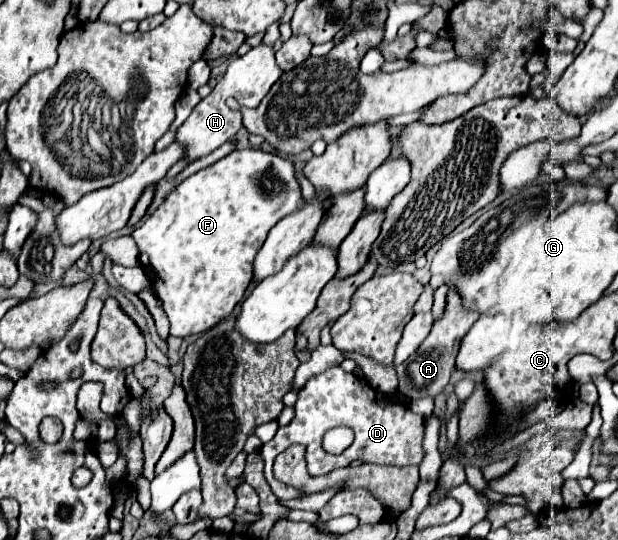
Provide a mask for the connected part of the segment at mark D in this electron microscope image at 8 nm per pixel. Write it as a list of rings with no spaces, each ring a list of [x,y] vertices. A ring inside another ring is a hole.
[[[339,365],[331,367],[307,381],[303,391],[299,393],[297,405],[295,405],[295,417],[287,427],[279,427],[277,435],[261,447],[261,455],[265,459],[265,479],[271,485],[273,493],[279,499],[297,499],[303,493],[297,487],[285,485],[277,481],[271,473],[273,461],[279,455],[279,451],[285,451],[293,443],[303,443],[307,447],[307,471],[309,475],[327,475],[333,469],[347,467],[357,459],[369,461],[369,463],[383,463],[383,465],[419,465],[423,459],[423,431],[425,431],[425,419],[417,413],[413,413],[407,405],[401,401],[377,393],[369,383],[361,381],[359,377],[345,373]],[[385,401],[385,403],[383,403]],[[345,425],[353,429],[355,441],[345,453],[341,455],[329,455],[321,447],[321,437],[325,431]]]

